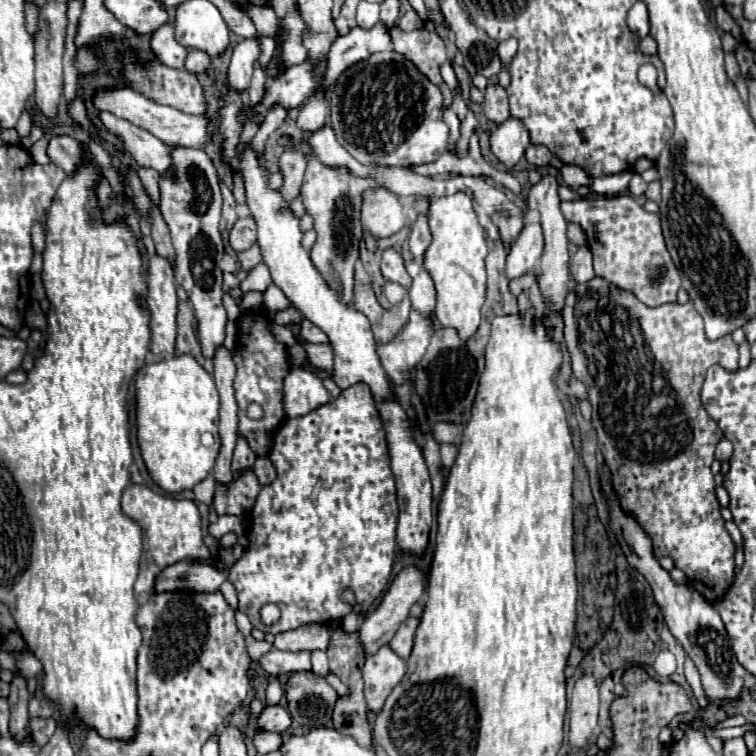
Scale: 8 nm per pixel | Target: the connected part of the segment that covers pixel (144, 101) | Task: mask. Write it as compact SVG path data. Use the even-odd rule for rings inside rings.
M127 87L125 89L113 89L113 91L101 91L99 95L95 95L93 103L101 111L109 111L121 119L127 119L129 123L133 123L137 127L147 129L149 133L153 133L157 139L165 141L171 147L203 147L203 143L207 141L207 135L209 135L209 127L211 127L211 123L205 115L195 117L195 115L181 113L179 109L149 101L147 97L135 93L133 89L127 89Z

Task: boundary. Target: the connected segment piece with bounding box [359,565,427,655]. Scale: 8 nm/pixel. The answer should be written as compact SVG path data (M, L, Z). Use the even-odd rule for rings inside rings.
M413 565L405 567L405 569L401 571L401 575L397 575L397 577L393 579L393 583L391 583L391 587L389 587L389 593L383 595L383 601L377 605L377 609L371 611L371 613L367 615L367 619L359 625L359 633L361 633L361 643L363 643L363 647L365 647L365 655L377 653L379 647L383 647L383 645L387 645L387 643L391 641L391 637L393 637L393 633L397 631L397 627L407 619L411 605L413 605L415 601L419 601L419 597L423 595L425 583L427 583L427 581L425 581L423 571L417 569L417 567L413 567Z

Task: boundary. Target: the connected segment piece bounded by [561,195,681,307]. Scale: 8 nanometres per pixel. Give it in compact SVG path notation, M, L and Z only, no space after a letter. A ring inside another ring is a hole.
M629 195L561 201L561 211L569 223L579 223L583 227L589 241L589 249L593 251L595 275L605 277L609 283L613 283L619 289L631 291L641 303L649 307L657 307L677 299L677 289L681 287L681 279L665 247L659 215L647 213ZM599 227L601 227L601 243L597 243Z

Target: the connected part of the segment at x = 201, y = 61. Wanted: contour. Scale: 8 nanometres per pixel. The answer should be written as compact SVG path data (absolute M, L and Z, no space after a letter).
M191 49L189 51L189 57L185 59L185 69L189 73L205 73L211 65L211 57L205 53L205 51L199 51L199 49Z

